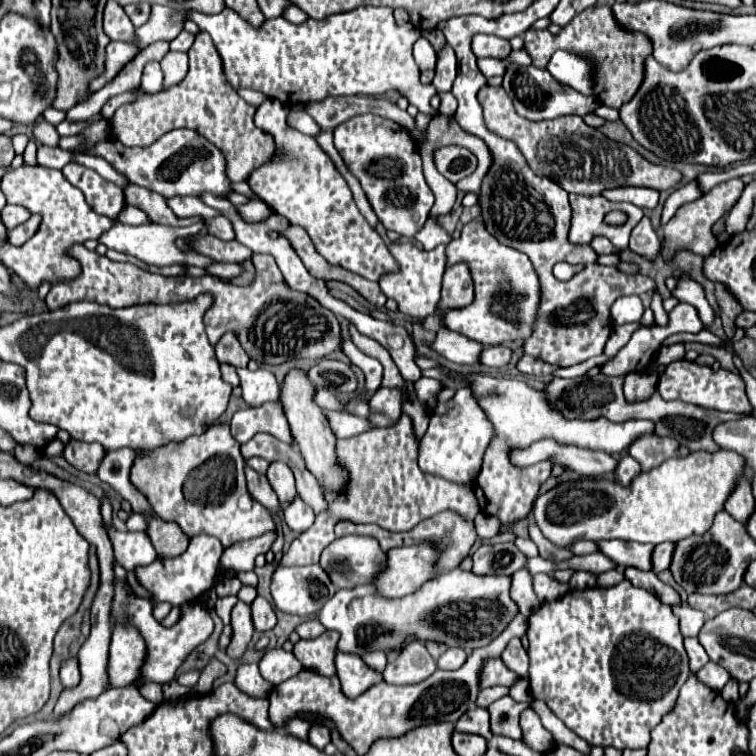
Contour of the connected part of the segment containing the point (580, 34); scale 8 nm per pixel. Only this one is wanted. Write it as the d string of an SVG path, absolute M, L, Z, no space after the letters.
M598 25L598 29L561 29L559 34L552 34L547 29L530 28L524 35L524 48L534 59L536 67L544 67L548 59L558 49L580 51L580 55L596 55L600 59L600 83L596 83L596 97L604 105L614 105L616 109L622 103L628 103L644 81L644 59L652 53L652 45L644 35L628 35L616 25Z

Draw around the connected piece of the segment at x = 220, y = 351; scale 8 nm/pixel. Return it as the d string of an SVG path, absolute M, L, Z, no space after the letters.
M226 333L214 347L216 347L216 357L220 363L228 363L234 367L246 367L250 361L246 351L240 347L236 333Z

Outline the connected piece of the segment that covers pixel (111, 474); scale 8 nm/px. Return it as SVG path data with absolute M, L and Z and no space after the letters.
M120 449L120 451L108 451L104 461L98 469L98 479L108 483L112 489L116 489L126 501L132 503L132 511L138 515L156 515L150 503L146 503L146 497L132 485L128 475L130 467L138 453L134 449Z

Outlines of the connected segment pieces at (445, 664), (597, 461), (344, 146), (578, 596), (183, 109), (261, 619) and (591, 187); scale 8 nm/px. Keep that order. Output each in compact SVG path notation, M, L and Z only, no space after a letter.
M448 649L440 659L438 659L438 669L460 669L466 661L464 649Z
M538 441L526 449L510 451L510 461L514 467L526 469L540 461L550 461L568 471L584 477L602 477L614 473L616 459L606 451L590 451L576 445L562 445L558 441Z
M356 115L336 127L334 147L342 155L348 171L360 181L384 229L412 239L424 227L434 195L424 179L418 147L412 143L408 131L378 115Z
M628 579L610 589L568 591L552 603L542 603L528 619L526 635L530 639L528 671L532 697L546 701L552 713L592 747L614 747L620 751L648 747L650 731L674 709L680 687L690 675L676 615L656 595L634 587Z
M200 32L196 35L188 55L190 55L188 75L178 85L154 95L136 91L140 99L132 105L122 105L112 115L110 133L126 147L148 147L172 129L178 127L192 129L222 151L226 159L226 175L232 183L246 181L252 169L264 165L264 161L268 161L274 155L274 139L270 133L254 125L256 107L248 105L230 87L224 75L220 53L208 33Z
M256 597L256 601L252 603L252 619L254 619L256 631L270 631L270 629L274 629L276 613L273 606L264 597Z
M502 86L482 87L478 91L478 101L482 103L488 129L498 131L498 135L504 139L512 139L520 147L522 155L528 159L532 171L556 179L556 183L560 183L560 187L568 193L600 195L604 189L620 185L652 187L660 191L676 186L682 178L678 169L650 163L632 147L610 141L598 129L588 127L582 117L564 115L552 121L528 121L520 117Z

